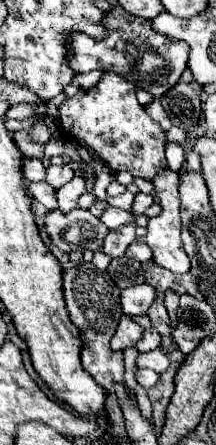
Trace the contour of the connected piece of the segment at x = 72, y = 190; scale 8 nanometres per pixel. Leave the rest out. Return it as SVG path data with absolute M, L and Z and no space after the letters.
M74 177L66 185L58 189L58 209L72 211L78 209L78 197L86 191L86 181L82 177Z

